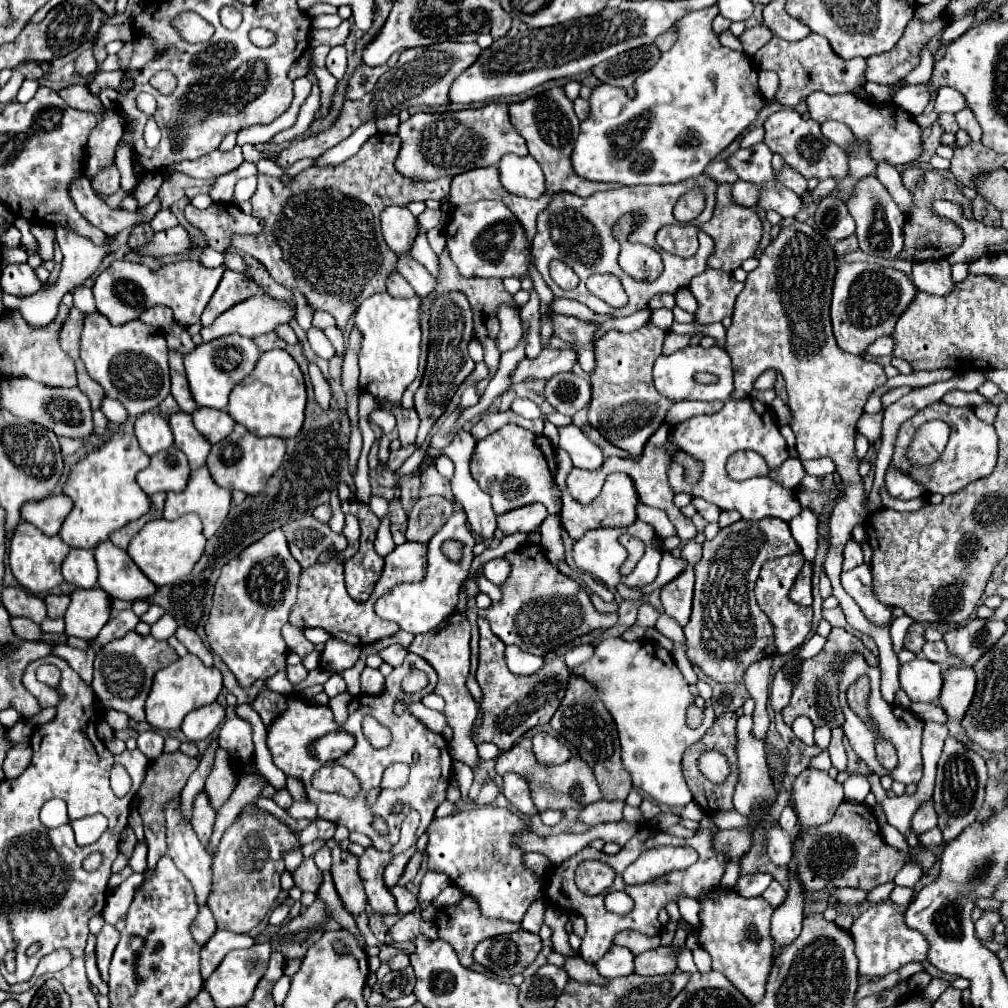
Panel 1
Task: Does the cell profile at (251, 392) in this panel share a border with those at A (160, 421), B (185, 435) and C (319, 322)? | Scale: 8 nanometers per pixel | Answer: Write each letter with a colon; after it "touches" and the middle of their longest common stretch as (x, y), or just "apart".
A: apart
B: apart
C: apart

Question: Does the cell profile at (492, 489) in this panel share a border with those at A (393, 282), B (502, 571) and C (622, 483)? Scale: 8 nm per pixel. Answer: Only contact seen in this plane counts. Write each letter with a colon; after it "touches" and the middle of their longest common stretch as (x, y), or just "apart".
A: apart
B: apart
C: touches (556, 479)

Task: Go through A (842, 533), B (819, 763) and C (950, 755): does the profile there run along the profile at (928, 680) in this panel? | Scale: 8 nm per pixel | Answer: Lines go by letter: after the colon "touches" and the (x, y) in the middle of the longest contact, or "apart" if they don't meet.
A: touches (897, 676)
B: apart
C: apart

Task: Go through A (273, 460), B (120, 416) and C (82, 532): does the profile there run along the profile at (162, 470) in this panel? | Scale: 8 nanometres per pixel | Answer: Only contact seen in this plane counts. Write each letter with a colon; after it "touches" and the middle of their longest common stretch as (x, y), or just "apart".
A: apart
B: apart
C: touches (137, 483)

